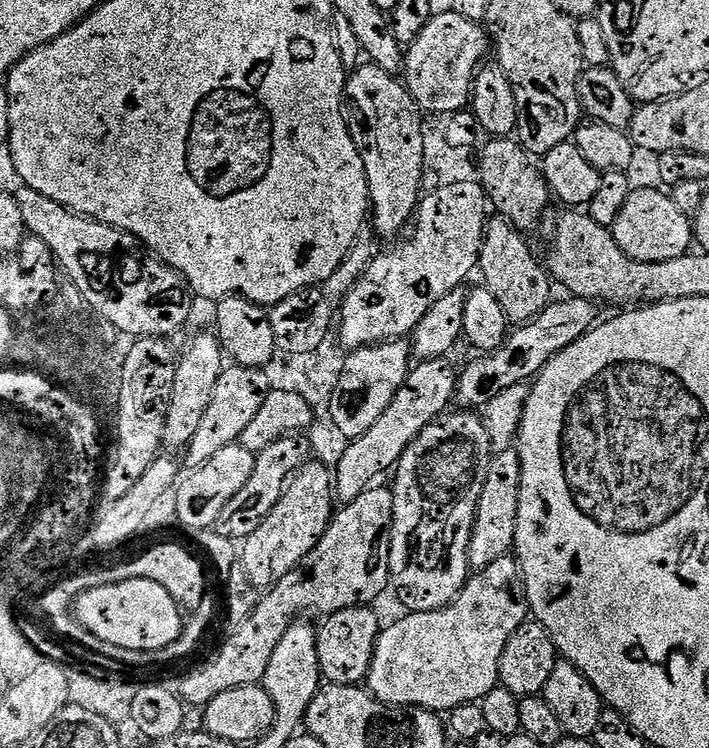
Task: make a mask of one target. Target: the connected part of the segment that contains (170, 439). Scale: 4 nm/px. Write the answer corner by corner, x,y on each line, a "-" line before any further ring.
213,334
200,335
189,348
186,356
177,363
174,386
168,403
166,426
163,427
162,446
185,449
194,438
199,423
202,422
206,408
226,364
226,356
219,339

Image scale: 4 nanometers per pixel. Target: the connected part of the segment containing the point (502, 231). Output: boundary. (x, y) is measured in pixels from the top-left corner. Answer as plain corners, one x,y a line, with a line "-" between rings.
503,218
489,219
488,227
484,233
484,245
480,251
480,263
478,265
479,271
481,273
484,271
483,283
494,294
494,298
501,303
502,310
505,311
509,321
516,326
532,323
536,316
542,314
542,310
548,307
553,299
553,281
550,279
550,276
550,281
548,281
548,276
544,273
543,266
536,261
536,256
532,253
531,246
524,240
527,240
525,233
512,225
509,220

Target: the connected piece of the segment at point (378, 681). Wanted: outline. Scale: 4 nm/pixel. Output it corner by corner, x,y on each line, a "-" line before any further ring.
512,554
500,557
469,575
458,598
445,608
433,612
408,612
389,628
387,625
376,637
366,687
384,704
392,704
395,708
429,708
437,714
448,714
463,704
475,704
500,684
502,650
506,650
510,634
526,623
529,616
528,595
524,589
524,572
520,569
520,562

